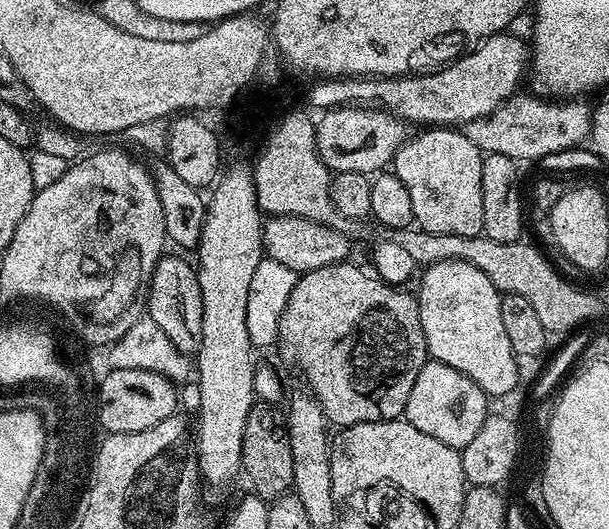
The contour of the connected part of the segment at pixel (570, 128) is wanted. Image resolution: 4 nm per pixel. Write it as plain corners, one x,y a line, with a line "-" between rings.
525,92
519,93
510,101
503,102
502,106
496,108
491,114
467,122
464,126
464,133
468,136
468,140
472,140
472,144
476,144
476,148
482,150
483,155
508,156
519,164
537,163
544,156
581,147
589,139
592,125
591,103
586,103
586,100
547,100
542,96
537,97
533,98
532,95
525,94

